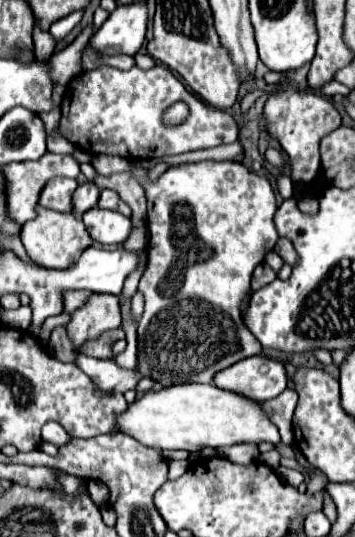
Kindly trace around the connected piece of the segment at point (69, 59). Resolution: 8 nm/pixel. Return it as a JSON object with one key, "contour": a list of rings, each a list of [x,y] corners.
{"contour":[[[87,25],[73,43],[69,43],[63,51],[55,51],[49,59],[51,59],[51,79],[55,79],[55,83],[71,83],[71,79],[75,79],[77,73],[83,71],[81,65],[81,55],[83,55],[83,47],[87,47],[89,39],[93,35],[93,25]]]}

